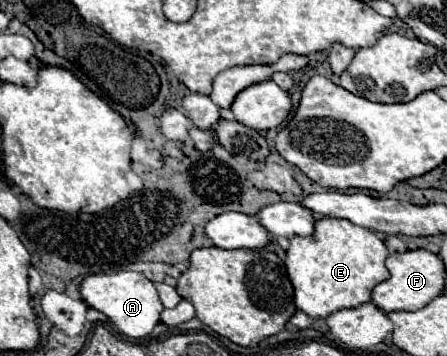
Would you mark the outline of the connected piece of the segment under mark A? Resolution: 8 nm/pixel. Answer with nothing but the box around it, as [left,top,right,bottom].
[80,272,164,338]

